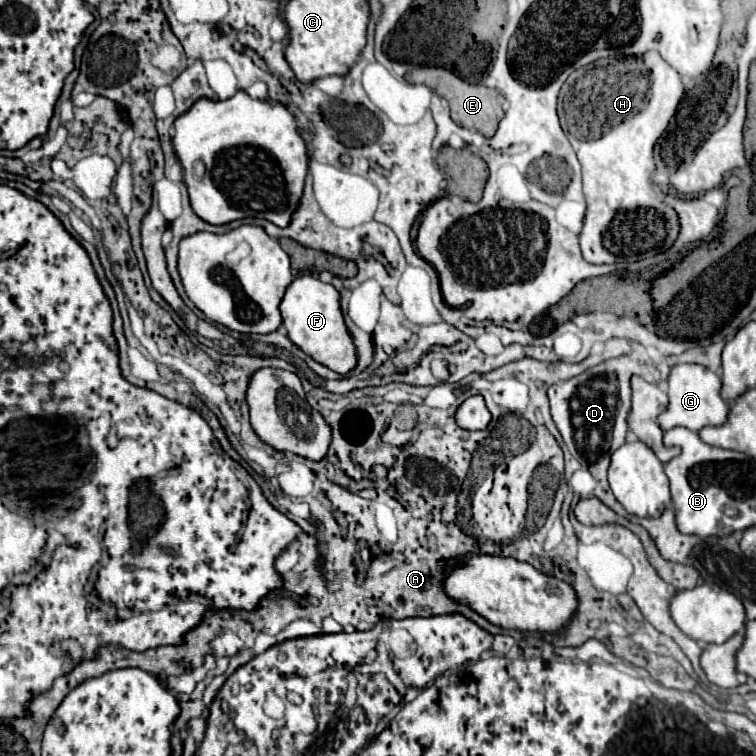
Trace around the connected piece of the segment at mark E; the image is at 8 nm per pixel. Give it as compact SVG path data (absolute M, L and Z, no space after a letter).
M414 65L414 67L410 67L410 71L404 77L410 83L424 83L432 91L436 91L440 97L444 97L450 103L450 117L454 119L454 123L468 127L468 129L478 129L486 137L492 137L496 133L498 123L504 117L504 111L502 111L504 97L500 91L486 89L484 85L470 85L442 67L418 67L418 65Z

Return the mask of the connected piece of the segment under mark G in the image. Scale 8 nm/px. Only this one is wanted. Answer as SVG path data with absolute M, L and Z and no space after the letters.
M680 363L674 365L670 375L668 375L668 407L664 413L658 415L658 425L668 431L674 427L686 427L690 431L700 431L706 425L722 425L726 423L728 417L728 405L720 397L720 377L702 367L702 365L690 365L690 363Z

